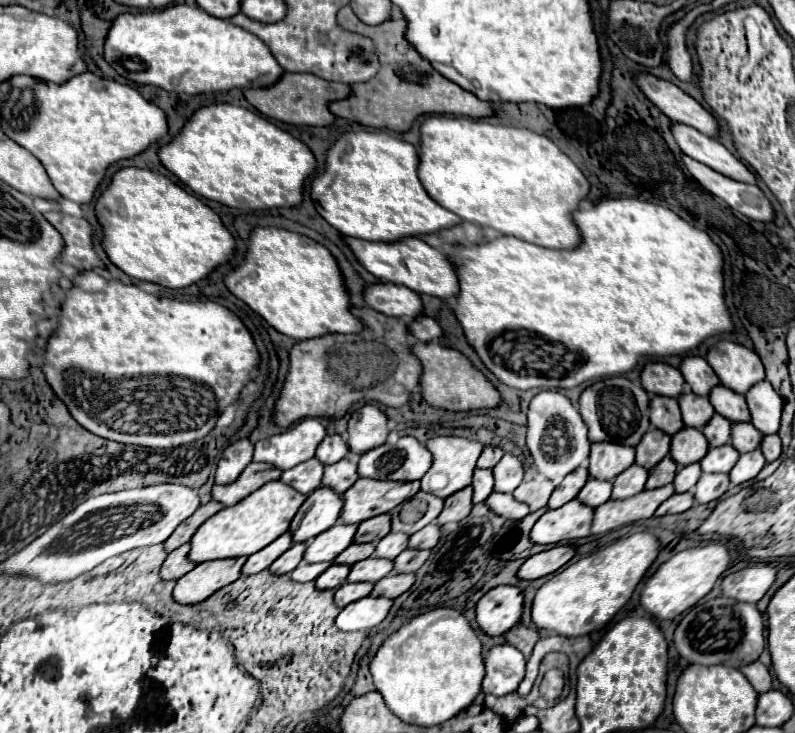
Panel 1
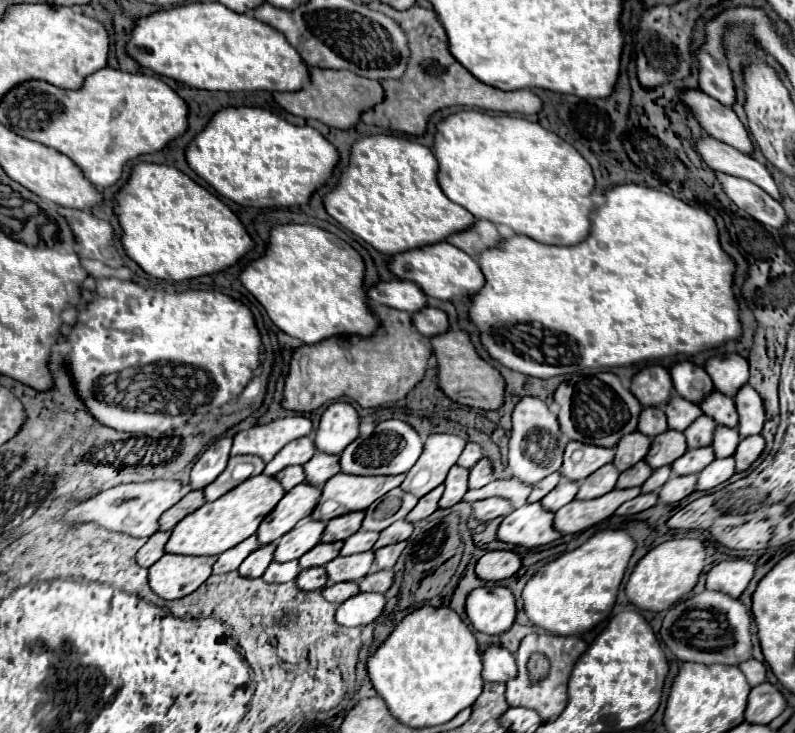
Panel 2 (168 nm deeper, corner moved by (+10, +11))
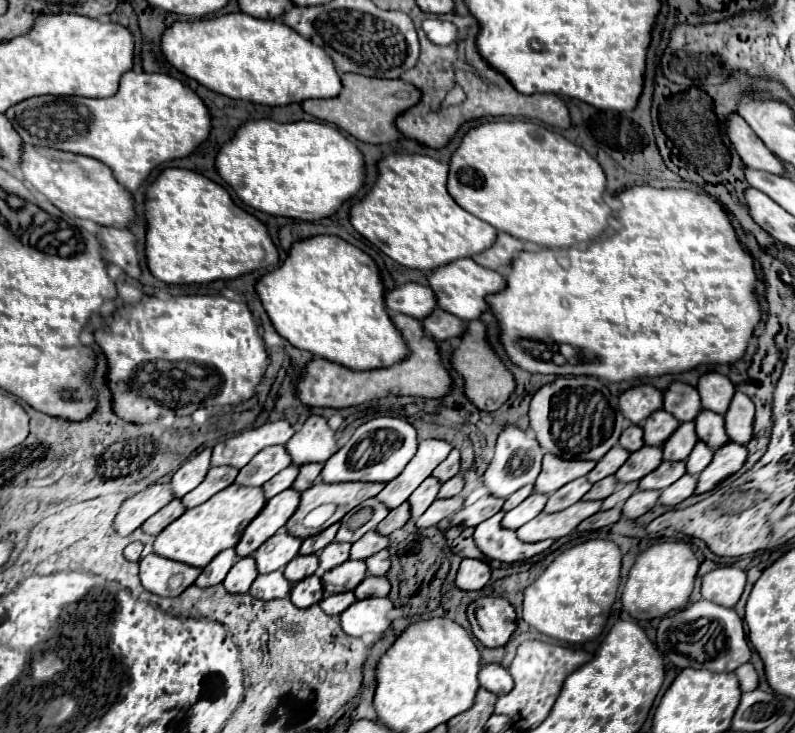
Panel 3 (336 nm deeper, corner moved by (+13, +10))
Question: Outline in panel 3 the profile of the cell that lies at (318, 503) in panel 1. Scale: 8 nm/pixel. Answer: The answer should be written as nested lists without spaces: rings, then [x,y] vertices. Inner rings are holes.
[[[287,489],[273,499],[265,503],[265,507],[259,511],[259,515],[245,527],[241,541],[235,547],[235,553],[239,557],[249,557],[255,553],[255,549],[265,543],[269,537],[275,535],[277,529],[281,529],[287,519],[293,515],[295,507],[299,503],[299,493],[293,489]]]

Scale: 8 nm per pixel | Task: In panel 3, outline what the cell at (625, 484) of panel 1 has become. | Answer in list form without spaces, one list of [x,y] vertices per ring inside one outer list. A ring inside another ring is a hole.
[[[579,477],[567,485],[563,485],[561,489],[553,491],[543,507],[543,513],[557,513],[557,511],[563,511],[565,507],[577,503],[587,491],[591,489],[591,483],[587,483],[585,477]]]

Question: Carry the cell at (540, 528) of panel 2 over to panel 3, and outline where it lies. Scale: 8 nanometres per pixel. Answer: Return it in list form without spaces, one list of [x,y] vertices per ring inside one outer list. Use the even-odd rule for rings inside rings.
[[[503,513],[493,515],[479,523],[473,531],[473,541],[487,559],[495,559],[501,563],[519,563],[551,547],[553,541],[519,543],[519,539],[515,539],[515,531],[503,531],[503,527],[499,527],[501,517]]]

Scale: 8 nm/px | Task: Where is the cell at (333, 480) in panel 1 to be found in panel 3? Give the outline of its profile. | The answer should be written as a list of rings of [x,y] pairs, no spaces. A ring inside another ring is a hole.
[[[309,463],[309,465],[303,465],[303,467],[299,467],[299,475],[297,475],[297,479],[295,479],[295,483],[291,485],[295,491],[305,491],[305,489],[309,489],[309,487],[313,487],[315,485],[315,481],[319,479],[319,471],[321,471],[323,467],[319,465],[319,463]]]

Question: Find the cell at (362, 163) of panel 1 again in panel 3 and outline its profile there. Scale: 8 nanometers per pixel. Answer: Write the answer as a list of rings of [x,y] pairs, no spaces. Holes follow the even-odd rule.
[[[389,155],[379,161],[379,179],[371,193],[363,197],[351,209],[351,225],[379,247],[385,255],[397,261],[403,267],[431,273],[437,267],[453,263],[463,257],[475,257],[477,253],[489,249],[497,239],[497,229],[477,219],[475,215],[463,211],[447,191],[447,173],[449,167],[441,161],[435,161],[425,155]]]

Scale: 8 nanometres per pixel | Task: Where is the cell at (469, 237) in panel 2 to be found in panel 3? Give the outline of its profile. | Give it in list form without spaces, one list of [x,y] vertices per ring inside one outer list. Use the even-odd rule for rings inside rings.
[[[499,233],[497,241],[495,241],[495,247],[489,247],[487,251],[483,251],[483,255],[475,255],[475,261],[487,269],[493,269],[493,271],[499,271],[499,273],[505,273],[511,265],[511,261],[515,259],[517,253],[525,251],[525,243],[511,237],[511,235],[505,235],[505,233]]]

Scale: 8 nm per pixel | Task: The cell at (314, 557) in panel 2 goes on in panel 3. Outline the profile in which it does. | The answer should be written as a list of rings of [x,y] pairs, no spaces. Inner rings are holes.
[[[305,555],[305,557],[295,557],[283,571],[283,575],[287,577],[289,583],[297,583],[309,575],[313,575],[319,567],[319,559],[317,555]]]

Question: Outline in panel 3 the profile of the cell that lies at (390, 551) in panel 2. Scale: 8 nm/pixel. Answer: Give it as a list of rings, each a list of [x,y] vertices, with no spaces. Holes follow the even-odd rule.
[[[383,549],[383,551],[375,553],[373,557],[365,559],[365,563],[367,563],[367,571],[369,571],[369,575],[375,575],[375,577],[385,577],[385,575],[387,575],[387,571],[389,571],[389,567],[391,567],[391,561],[389,561],[389,551],[387,551],[387,549]]]

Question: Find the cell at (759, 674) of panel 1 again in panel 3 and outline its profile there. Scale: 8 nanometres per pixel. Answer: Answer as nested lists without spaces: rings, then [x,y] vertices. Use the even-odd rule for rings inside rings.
[[[751,663],[741,665],[741,667],[735,671],[735,675],[739,677],[739,687],[741,687],[741,691],[757,689],[757,673],[755,673],[755,669],[753,669]]]

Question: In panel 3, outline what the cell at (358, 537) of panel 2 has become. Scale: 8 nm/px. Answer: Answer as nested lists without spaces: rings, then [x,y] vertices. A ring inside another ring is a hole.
[[[331,543],[331,545],[327,545],[319,555],[319,569],[315,571],[315,575],[321,577],[329,569],[345,563],[347,557],[349,557],[349,549],[351,549],[351,543]]]

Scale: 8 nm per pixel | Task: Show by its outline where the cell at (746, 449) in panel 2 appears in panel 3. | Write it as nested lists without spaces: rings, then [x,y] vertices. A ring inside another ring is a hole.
[[[731,441],[725,443],[723,447],[719,447],[719,449],[715,449],[711,463],[697,477],[697,485],[695,485],[693,495],[707,493],[707,491],[715,489],[727,477],[737,473],[743,467],[745,457],[747,457],[747,449],[743,445],[737,445],[737,443],[731,443]]]

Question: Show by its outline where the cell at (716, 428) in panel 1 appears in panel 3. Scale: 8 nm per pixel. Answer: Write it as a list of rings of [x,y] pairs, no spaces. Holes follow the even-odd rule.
[[[691,423],[679,425],[673,435],[663,443],[663,461],[683,461],[695,447],[695,431],[691,431]]]

